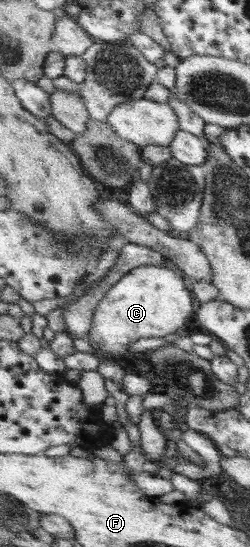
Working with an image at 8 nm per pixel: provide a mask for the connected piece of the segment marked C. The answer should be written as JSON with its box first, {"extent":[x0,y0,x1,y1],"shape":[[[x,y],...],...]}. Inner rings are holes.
{"extent":[89,265,193,359],"shape":[[[143,265],[124,275],[99,302],[93,317],[93,327],[89,331],[90,346],[96,354],[111,359],[120,359],[128,355],[129,346],[141,338],[165,338],[169,334],[179,334],[187,317],[193,313],[193,294],[185,279],[163,265]]]}

